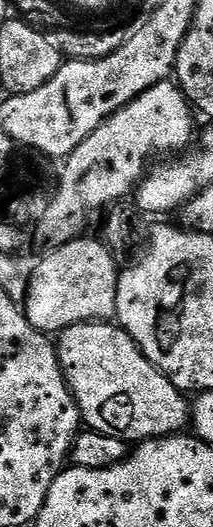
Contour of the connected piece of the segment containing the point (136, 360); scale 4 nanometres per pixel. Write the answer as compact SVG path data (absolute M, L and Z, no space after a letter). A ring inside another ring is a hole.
M116 322L74 324L58 336L60 365L76 405L80 407L81 421L91 431L106 434L125 442L159 440L161 436L183 433L190 424L190 404L185 393L179 392L142 354L125 328Z

